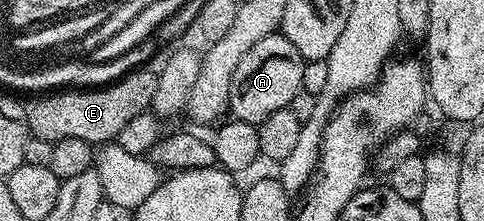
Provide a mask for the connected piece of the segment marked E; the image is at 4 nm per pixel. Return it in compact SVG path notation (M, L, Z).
M140 67L102 87L71 87L66 91L59 91L63 93L48 92L27 109L30 136L52 143L74 137L85 140L94 147L114 142L125 123L132 121L136 115L150 110L153 91L157 91L158 77L158 72L154 68L151 70L151 67Z

